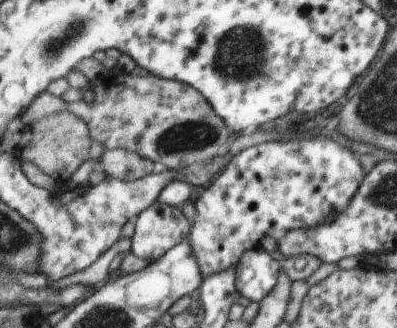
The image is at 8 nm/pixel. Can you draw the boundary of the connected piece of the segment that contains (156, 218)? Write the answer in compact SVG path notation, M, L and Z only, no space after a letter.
M154 202L133 220L134 235L132 236L131 252L138 257L146 258L149 263L163 256L170 248L183 242L190 233L189 222L180 207L172 207Z

